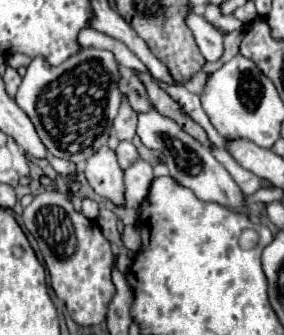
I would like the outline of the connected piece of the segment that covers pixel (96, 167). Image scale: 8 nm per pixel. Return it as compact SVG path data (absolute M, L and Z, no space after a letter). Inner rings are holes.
M105 146L95 152L85 164L85 178L99 196L111 200L115 206L125 206L123 170L119 168L113 150Z

